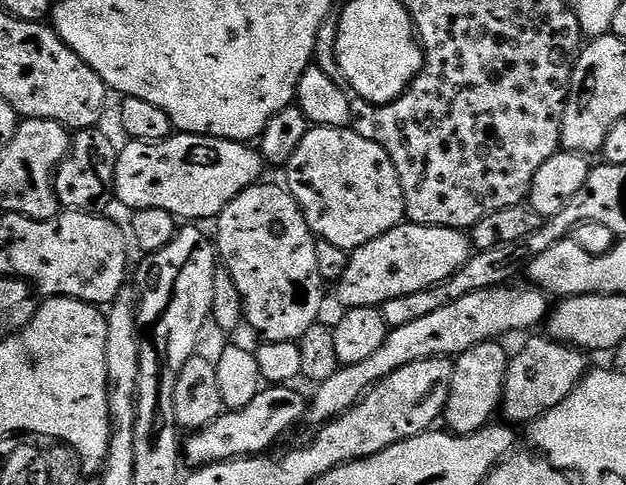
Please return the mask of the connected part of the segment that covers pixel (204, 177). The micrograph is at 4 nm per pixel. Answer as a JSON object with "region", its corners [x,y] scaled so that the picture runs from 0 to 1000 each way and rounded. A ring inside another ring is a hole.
{"region":[[[289,274],[264,287],[264,291],[212,291],[190,309],[185,328],[185,394],[187,416],[204,429],[204,435],[219,431],[251,431],[272,435],[283,452],[300,460],[326,460],[331,447],[350,449],[355,437],[374,408],[387,402],[398,386],[411,379],[425,346],[425,334],[415,318],[414,305],[387,291],[363,291],[347,282],[318,282],[313,274]]]}

